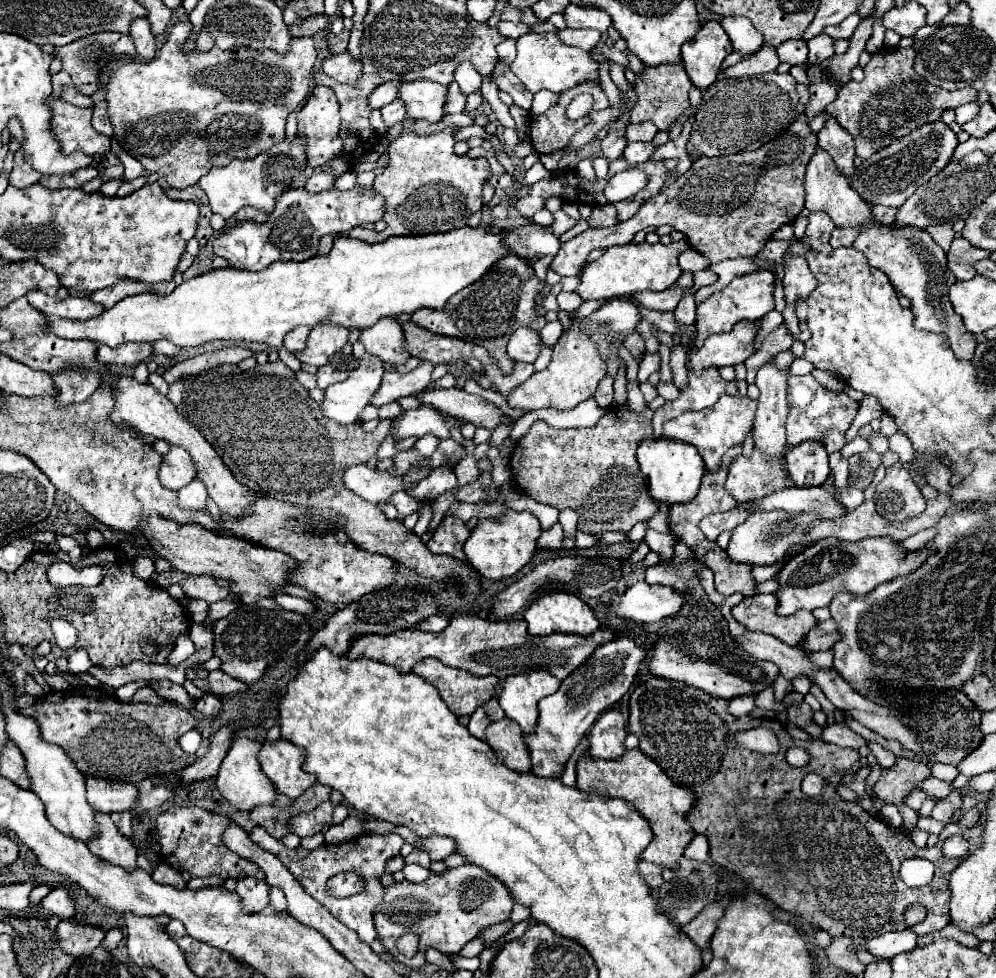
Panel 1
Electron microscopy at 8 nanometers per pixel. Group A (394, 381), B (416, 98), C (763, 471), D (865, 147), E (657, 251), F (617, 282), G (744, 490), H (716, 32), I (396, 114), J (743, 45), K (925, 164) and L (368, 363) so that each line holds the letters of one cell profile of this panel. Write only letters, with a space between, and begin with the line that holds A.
A
B
C G
D
E F
H
I
J
K
L

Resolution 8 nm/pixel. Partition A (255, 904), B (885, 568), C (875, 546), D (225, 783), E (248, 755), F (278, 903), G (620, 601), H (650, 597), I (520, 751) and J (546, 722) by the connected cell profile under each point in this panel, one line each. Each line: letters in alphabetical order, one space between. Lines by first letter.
A
B C
D E
F
G H
I
J

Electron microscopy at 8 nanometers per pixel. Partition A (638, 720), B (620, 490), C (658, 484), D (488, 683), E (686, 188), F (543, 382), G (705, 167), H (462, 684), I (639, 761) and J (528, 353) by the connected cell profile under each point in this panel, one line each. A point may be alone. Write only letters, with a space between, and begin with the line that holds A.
A
B
C
D H
E G
F
I
J

